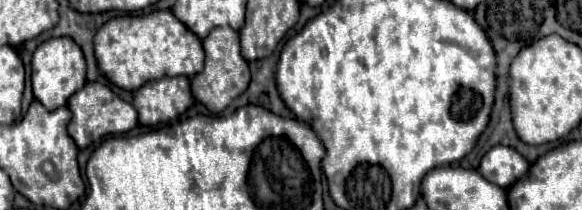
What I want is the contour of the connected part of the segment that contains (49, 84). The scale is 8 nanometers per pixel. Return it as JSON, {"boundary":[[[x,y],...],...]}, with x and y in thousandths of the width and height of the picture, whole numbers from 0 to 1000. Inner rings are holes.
{"boundary":[[[89,176],[65,214],[65,233],[55,262],[55,433],[58,462],[79,510],[79,519],[100,519],[113,500],[117,462],[141,424],[148,395],[148,290],[141,233],[124,195],[120,176]]]}

